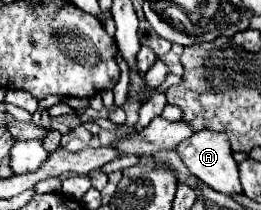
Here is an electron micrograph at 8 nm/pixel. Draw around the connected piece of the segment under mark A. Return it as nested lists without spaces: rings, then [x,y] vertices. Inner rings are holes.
[[[200,130],[194,132],[188,140],[184,140],[182,144],[176,146],[176,154],[182,158],[182,162],[186,164],[186,168],[204,184],[208,184],[212,190],[222,192],[222,194],[234,194],[234,192],[242,192],[240,188],[240,178],[238,178],[238,164],[232,158],[232,150],[228,144],[226,134],[218,134],[212,130]]]

